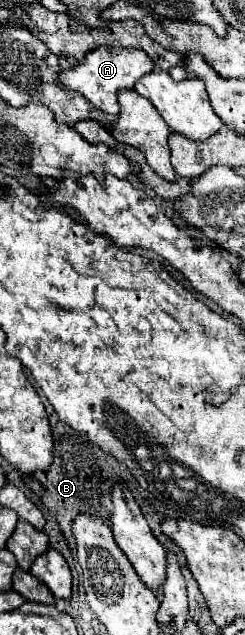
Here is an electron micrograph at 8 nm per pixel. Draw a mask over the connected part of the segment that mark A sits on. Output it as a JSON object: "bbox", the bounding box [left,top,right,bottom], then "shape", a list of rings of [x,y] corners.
{"bbox":[59,47,153,115],"shape":[[[99,47],[91,53],[85,55],[85,59],[73,67],[71,71],[63,71],[59,75],[59,81],[87,97],[99,111],[109,113],[109,115],[119,115],[119,103],[117,103],[117,93],[121,89],[131,89],[137,79],[153,71],[153,61],[149,55],[141,49],[115,49],[115,47]]]}

